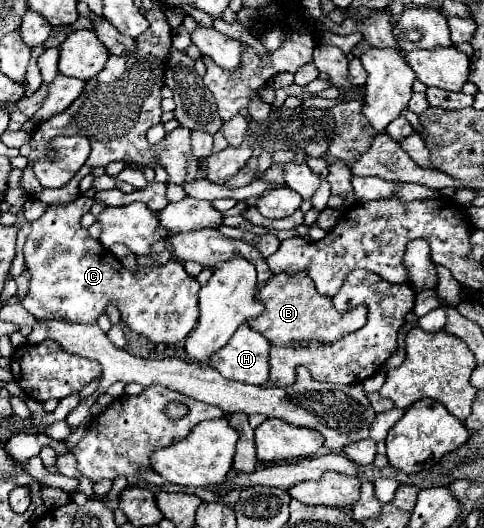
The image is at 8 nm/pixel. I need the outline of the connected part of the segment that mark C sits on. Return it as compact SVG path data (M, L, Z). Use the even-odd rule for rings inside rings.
M80 195L78 199L64 203L64 205L50 205L46 213L32 223L32 231L24 245L26 267L32 275L30 291L22 305L30 315L36 319L60 319L68 323L96 323L98 317L106 311L112 303L118 307L122 321L136 331L138 335L146 337L152 343L178 343L194 329L198 321L198 289L200 283L186 273L184 265L176 259L170 259L164 265L138 265L136 273L128 271L108 249L104 249L98 241L88 237L88 231L82 229L80 217L90 211L94 199Z

